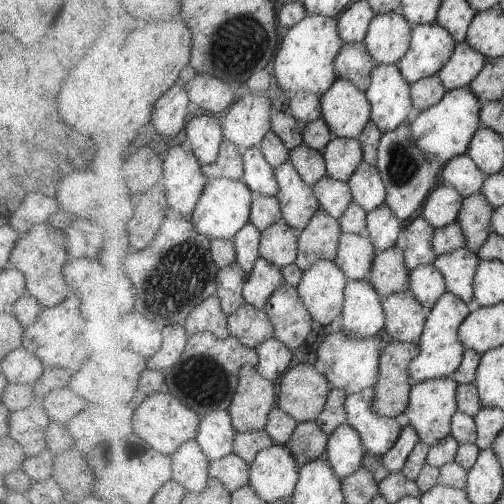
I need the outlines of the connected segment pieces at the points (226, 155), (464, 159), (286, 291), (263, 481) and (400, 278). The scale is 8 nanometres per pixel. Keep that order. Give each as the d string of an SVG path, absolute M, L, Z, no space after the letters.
M225 140L221 144L221 152L217 162L203 165L203 174L209 179L231 179L234 181L243 181L245 168L242 156L242 150L237 144Z
M467 153L452 158L443 168L442 184L457 188L465 197L480 193L487 182L488 175Z
M285 283L277 288L264 311L276 329L274 337L288 345L291 350L299 348L313 330L315 320L295 286Z
M287 445L262 450L250 463L250 484L265 503L289 500L299 484L300 465Z
M398 244L376 256L370 280L373 286L386 297L409 291L410 276L409 268L405 264L405 252L401 244Z

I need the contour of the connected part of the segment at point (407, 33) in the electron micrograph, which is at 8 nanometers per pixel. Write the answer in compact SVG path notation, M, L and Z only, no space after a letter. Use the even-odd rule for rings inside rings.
M401 12L385 13L373 18L364 43L379 65L391 65L407 56L412 38L412 24Z

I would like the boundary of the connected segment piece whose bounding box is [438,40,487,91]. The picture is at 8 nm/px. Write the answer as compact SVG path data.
M466 40L458 43L453 58L439 72L441 82L450 90L463 89L473 84L473 80L485 68L487 58L477 52Z

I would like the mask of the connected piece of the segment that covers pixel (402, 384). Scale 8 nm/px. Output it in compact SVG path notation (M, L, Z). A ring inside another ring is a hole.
M387 338L381 352L381 372L375 392L373 409L379 416L395 418L409 408L413 384L409 362L421 354L419 340L405 343Z

